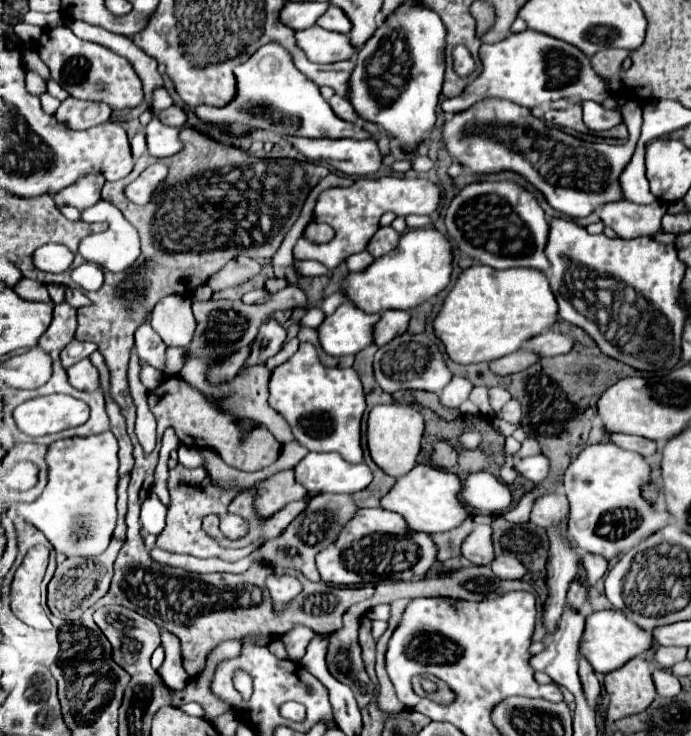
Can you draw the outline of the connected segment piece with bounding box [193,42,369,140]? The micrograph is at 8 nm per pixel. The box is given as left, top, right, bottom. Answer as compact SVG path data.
M273 42L259 48L245 64L239 64L235 76L239 80L235 100L225 108L209 108L205 104L195 106L193 112L197 118L205 122L239 122L273 134L295 134L307 138L369 138L361 124L337 118L329 102L321 98L319 88L303 78L303 74L295 70L287 50L281 50L281 46L275 46Z

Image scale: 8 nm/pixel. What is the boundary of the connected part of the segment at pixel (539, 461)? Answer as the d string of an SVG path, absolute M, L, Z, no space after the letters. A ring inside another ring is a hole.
M543 454L527 456L527 458L521 458L519 462L515 462L515 472L531 482L539 482L547 476L549 462L547 462L547 458L543 458Z

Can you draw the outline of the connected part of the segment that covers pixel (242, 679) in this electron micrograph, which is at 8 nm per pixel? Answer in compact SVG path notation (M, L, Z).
M238 670L233 677L233 683L236 690L242 695L242 698L245 701L249 700L253 692L251 677L246 672Z

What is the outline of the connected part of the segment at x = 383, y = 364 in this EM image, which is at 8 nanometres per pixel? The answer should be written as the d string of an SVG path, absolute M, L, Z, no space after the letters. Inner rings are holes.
M401 334L393 338L389 344L381 346L373 358L373 374L375 374L375 382L387 394L407 388L439 394L439 390L443 390L443 386L447 386L447 382L451 380L451 372L445 366L443 354L435 338L427 334Z

